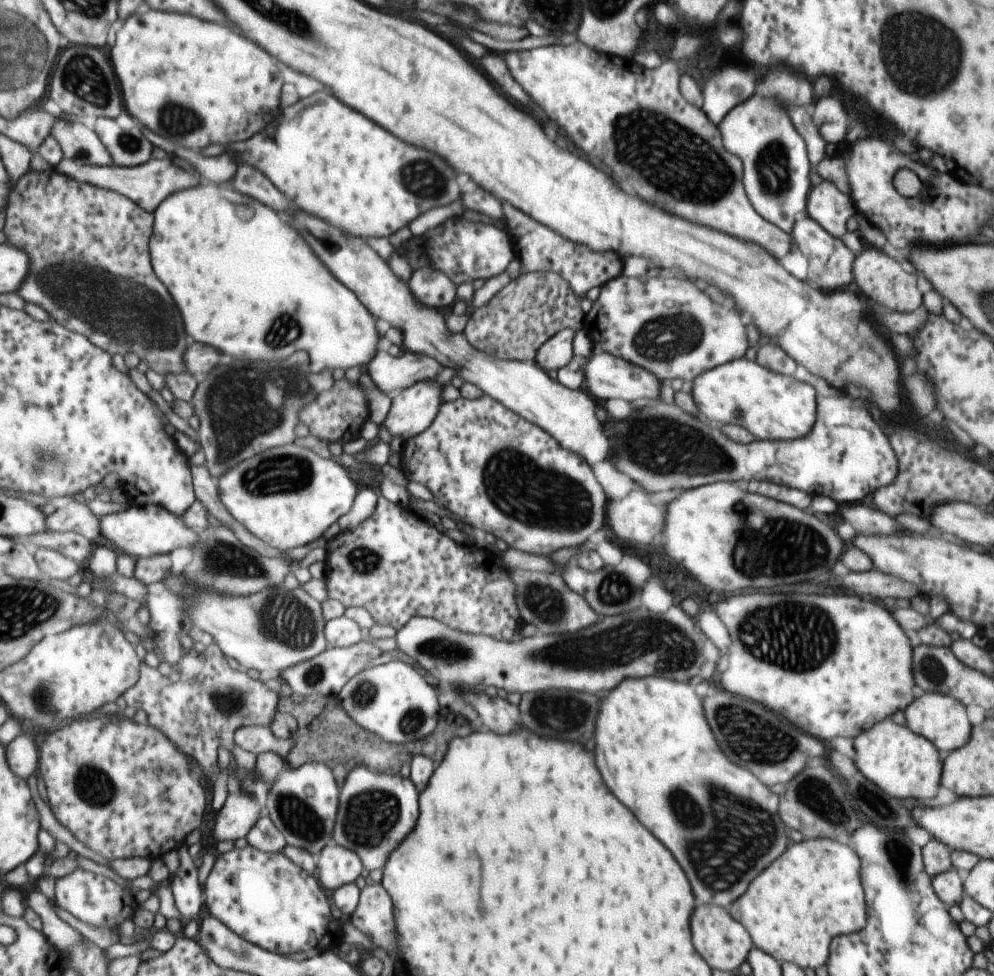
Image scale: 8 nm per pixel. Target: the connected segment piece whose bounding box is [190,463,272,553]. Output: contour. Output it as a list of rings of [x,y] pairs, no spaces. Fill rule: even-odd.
[[[190,463],[190,466],[196,498],[209,510],[209,513],[223,524],[228,525],[236,533],[236,536],[252,550],[259,553],[270,552],[272,548],[249,533],[245,526],[240,524],[223,505],[218,490],[218,482],[214,480],[209,468],[205,464]]]

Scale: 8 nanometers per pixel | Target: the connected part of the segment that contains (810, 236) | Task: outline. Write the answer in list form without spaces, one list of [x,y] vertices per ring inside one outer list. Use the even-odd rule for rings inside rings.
[[[801,217],[797,220],[790,232],[793,240],[796,240],[794,248],[807,258],[807,282],[811,282],[815,288],[821,290],[837,290],[845,288],[851,282],[851,260],[853,252],[841,244],[842,238],[835,238],[829,232],[825,232],[811,217]]]

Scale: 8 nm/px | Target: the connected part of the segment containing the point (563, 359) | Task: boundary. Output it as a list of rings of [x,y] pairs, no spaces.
[[[563,328],[558,331],[550,340],[547,340],[535,354],[533,361],[544,371],[559,371],[565,367],[574,356],[572,354],[572,340],[576,332]]]

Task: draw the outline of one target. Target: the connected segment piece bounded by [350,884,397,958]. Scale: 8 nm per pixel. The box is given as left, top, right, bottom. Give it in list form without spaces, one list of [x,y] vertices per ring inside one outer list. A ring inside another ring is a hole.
[[[379,884],[362,886],[360,904],[350,917],[352,924],[367,935],[373,944],[387,950],[387,954],[396,958],[396,941],[392,928],[392,903],[385,890]]]

